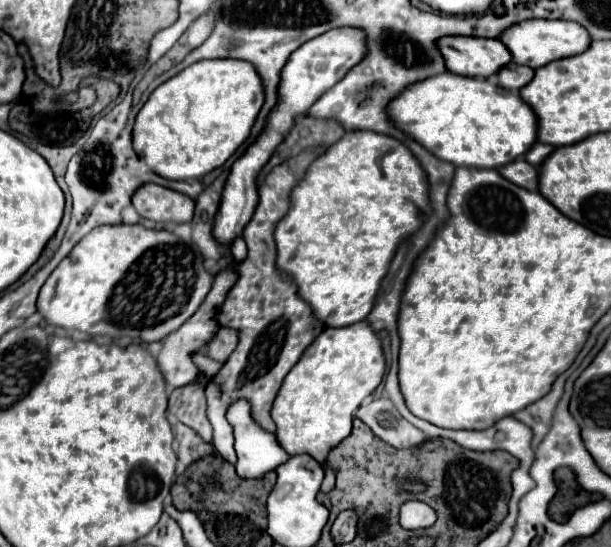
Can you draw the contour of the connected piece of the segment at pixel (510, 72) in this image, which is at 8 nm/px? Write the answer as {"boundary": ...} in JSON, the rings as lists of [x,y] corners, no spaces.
{"boundary":[[[511,61],[497,75],[499,75],[499,85],[501,87],[505,87],[509,91],[519,91],[521,87],[525,87],[533,79],[535,71],[525,67],[525,65],[517,65],[515,61]]]}

